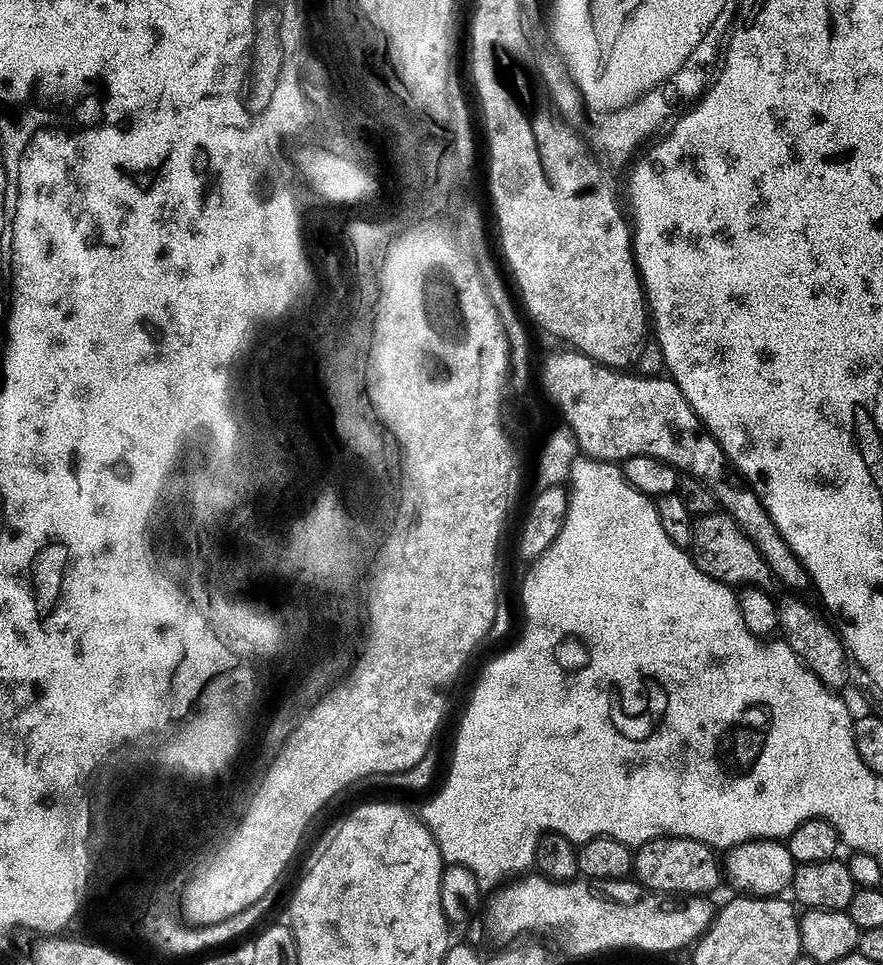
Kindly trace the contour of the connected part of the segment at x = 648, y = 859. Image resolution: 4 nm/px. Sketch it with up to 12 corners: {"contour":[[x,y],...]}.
{"contour":[[661,838],[634,856],[649,892],[708,896],[722,880],[717,853]]}

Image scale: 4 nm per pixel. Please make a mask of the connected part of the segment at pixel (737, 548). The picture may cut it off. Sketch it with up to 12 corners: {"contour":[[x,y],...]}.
{"contour":[[723,511],[695,521],[690,555],[729,586],[768,586],[762,554]]}

